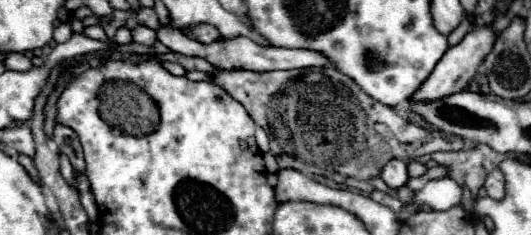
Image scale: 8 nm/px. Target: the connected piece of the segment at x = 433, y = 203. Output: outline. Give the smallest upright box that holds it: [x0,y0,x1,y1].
[404,178,462,214]

